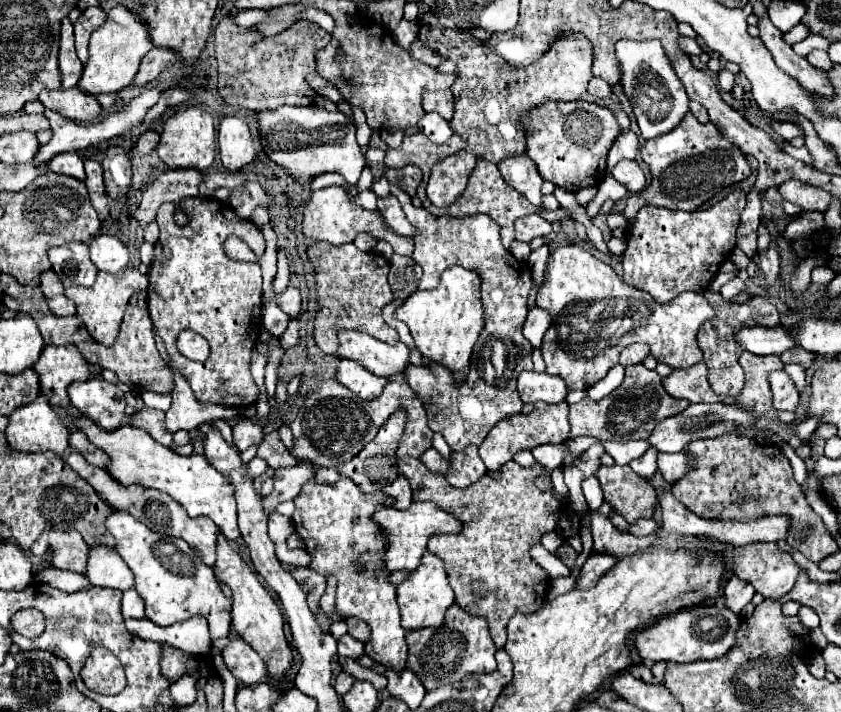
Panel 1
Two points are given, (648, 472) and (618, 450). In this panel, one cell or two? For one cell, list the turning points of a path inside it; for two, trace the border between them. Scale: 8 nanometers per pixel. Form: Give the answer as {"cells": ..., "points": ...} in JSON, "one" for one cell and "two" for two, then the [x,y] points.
{"cells":"two","points":[[629,465],[629,463],[632,460],[635,460],[636,458],[643,456],[646,453],[646,450],[648,450],[648,448],[651,447]]}

